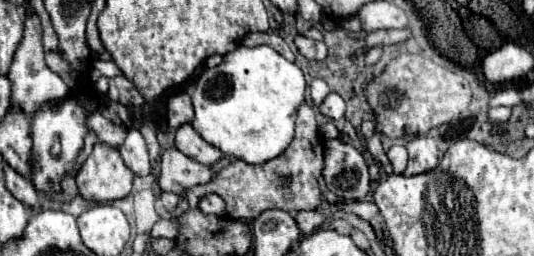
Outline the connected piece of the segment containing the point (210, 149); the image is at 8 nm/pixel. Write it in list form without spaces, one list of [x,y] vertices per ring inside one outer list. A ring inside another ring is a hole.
[[[181,125],[175,133],[175,147],[185,153],[187,157],[203,163],[203,165],[213,165],[215,161],[221,159],[221,151],[213,145],[209,145],[207,141],[201,139],[201,135],[189,125]]]

